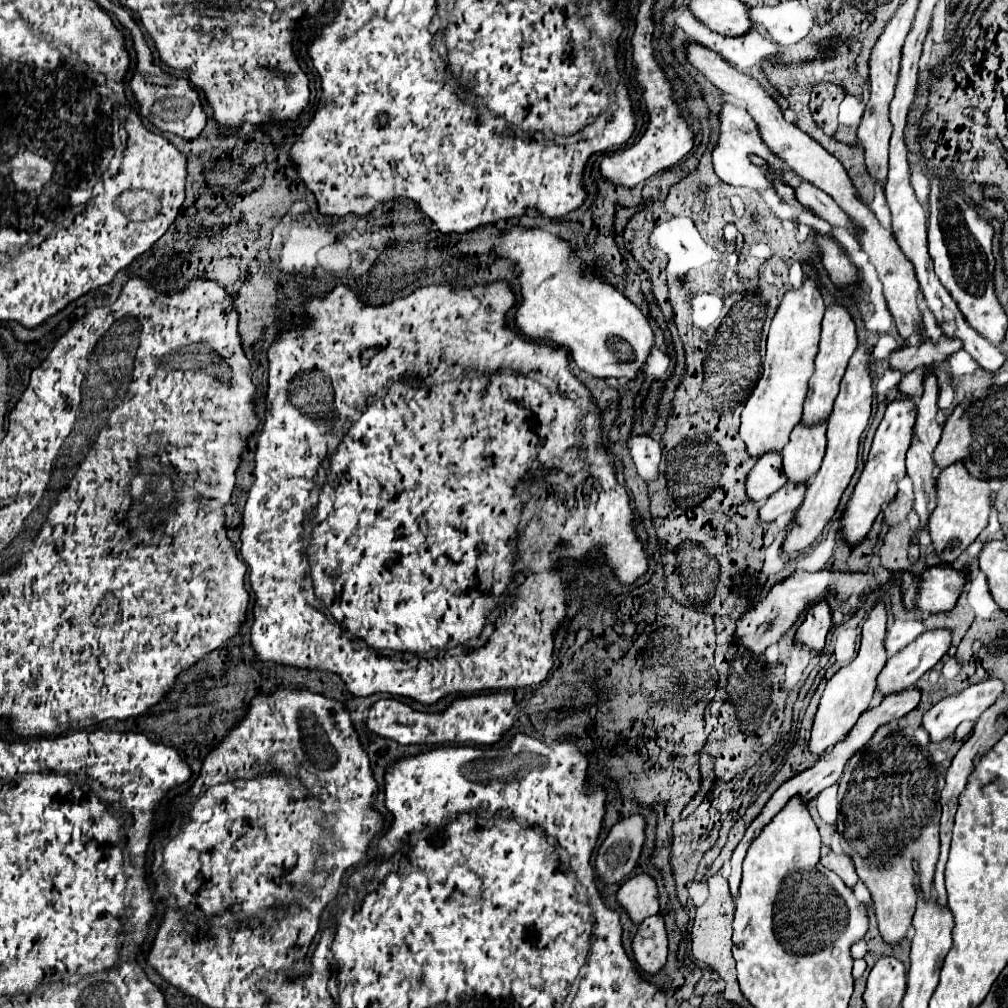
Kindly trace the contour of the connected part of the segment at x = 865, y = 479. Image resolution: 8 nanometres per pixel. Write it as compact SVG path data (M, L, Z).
M913 398L895 400L887 406L887 412L875 432L865 470L863 470L863 474L855 486L855 492L843 512L843 518L841 518L841 532L845 536L845 542L849 542L849 544L863 542L867 532L871 530L877 514L881 512L883 502L891 502L895 498L897 482L905 476L905 454L911 446L915 418L917 418L917 414L915 414Z

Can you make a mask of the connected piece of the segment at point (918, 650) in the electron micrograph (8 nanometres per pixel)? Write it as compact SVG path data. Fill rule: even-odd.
M933 628L923 632L909 646L905 646L901 652L889 658L887 666L881 670L877 678L877 688L883 694L891 694L915 686L917 680L947 654L949 646L949 628Z

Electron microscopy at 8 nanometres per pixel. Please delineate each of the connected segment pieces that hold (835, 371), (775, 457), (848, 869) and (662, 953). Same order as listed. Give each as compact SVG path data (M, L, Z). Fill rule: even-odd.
M831 304L825 312L823 318L823 332L821 332L821 342L819 342L819 354L815 358L815 374L809 380L809 392L805 398L805 408L803 408L803 424L819 424L827 420L831 414L835 396L839 392L839 382L845 374L847 362L851 354L857 348L857 334L855 334L855 322L849 314L849 310L843 304Z
M767 452L761 456L755 464L755 468L749 472L747 478L747 496L755 500L755 504L763 504L771 494L775 494L779 488L787 484L787 476L783 472L781 454L779 452Z
M823 850L823 854L821 854L821 864L823 864L827 870L835 872L835 874L845 882L847 888L853 888L853 886L855 886L857 874L855 874L855 868L853 868L849 856L837 854L837 852L833 852L833 850Z
M661 914L645 918L633 938L635 962L647 974L657 974L667 960L667 930Z

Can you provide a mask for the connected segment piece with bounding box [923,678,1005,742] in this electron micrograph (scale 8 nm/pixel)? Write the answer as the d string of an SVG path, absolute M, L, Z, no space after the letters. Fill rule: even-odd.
M997 678L983 680L965 688L961 694L947 696L929 708L923 716L923 726L931 736L931 742L941 742L965 720L977 720L997 698L1003 694L1005 684Z

